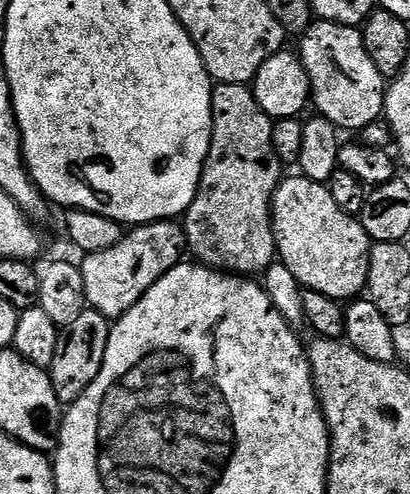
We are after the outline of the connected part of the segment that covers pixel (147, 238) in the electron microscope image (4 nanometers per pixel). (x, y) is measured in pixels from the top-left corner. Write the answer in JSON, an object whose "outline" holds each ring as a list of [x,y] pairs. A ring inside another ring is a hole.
{"outline":[[[144,223],[128,230],[131,231],[128,235],[126,232],[103,251],[92,251],[84,258],[87,260],[83,268],[79,267],[77,271],[78,278],[83,278],[81,295],[96,316],[118,316],[128,304],[136,303],[168,271],[168,264],[163,264],[163,229],[163,223]]]}

